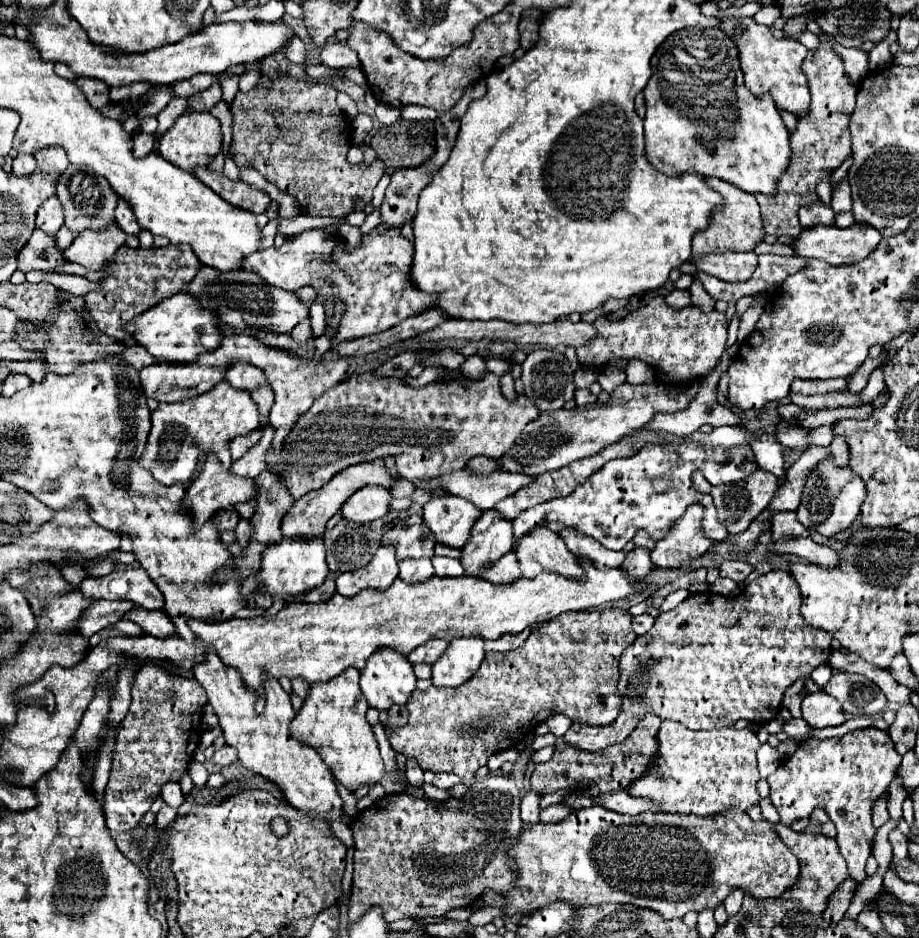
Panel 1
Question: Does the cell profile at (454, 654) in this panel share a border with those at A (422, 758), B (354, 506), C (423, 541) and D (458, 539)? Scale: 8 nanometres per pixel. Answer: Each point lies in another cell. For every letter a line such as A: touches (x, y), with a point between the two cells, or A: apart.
A: touches (463, 682)
B: apart
C: apart
D: apart

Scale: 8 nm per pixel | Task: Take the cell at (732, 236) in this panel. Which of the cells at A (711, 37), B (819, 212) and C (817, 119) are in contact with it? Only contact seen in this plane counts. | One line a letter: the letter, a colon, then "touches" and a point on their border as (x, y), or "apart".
A: touches (730, 184)
B: apart
C: touches (760, 213)

